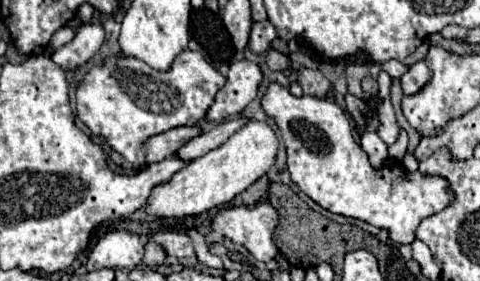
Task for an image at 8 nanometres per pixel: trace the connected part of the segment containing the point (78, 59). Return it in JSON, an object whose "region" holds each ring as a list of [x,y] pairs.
{"region":[[[88,23],[78,27],[76,37],[54,51],[50,57],[54,63],[58,63],[62,69],[76,69],[92,59],[92,55],[102,47],[104,43],[104,27],[100,23]]]}

